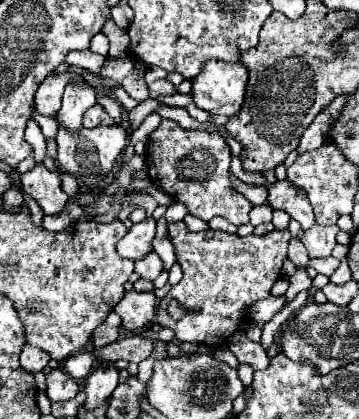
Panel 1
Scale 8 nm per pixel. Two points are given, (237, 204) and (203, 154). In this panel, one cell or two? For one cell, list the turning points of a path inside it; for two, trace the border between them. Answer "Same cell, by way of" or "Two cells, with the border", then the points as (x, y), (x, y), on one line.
Same cell, by way of (234, 204), (215, 177)

